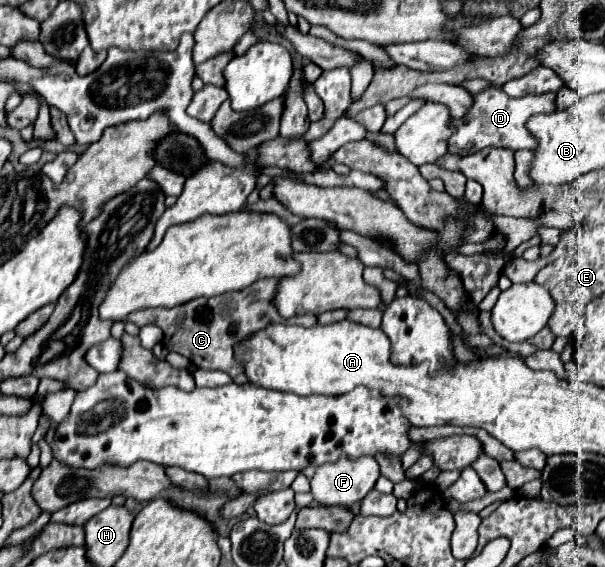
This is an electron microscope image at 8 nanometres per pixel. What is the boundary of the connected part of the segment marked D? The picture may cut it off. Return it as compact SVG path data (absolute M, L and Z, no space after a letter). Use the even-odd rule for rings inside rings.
M488 88L480 94L476 94L476 104L472 106L472 112L464 116L464 120L456 120L456 132L450 136L448 152L452 154L472 154L486 146L502 146L510 150L522 150L522 148L536 148L538 140L530 134L526 128L526 122L534 114L552 114L556 112L556 94L546 92L538 96L524 96L524 98L508 98L504 96L502 88Z

